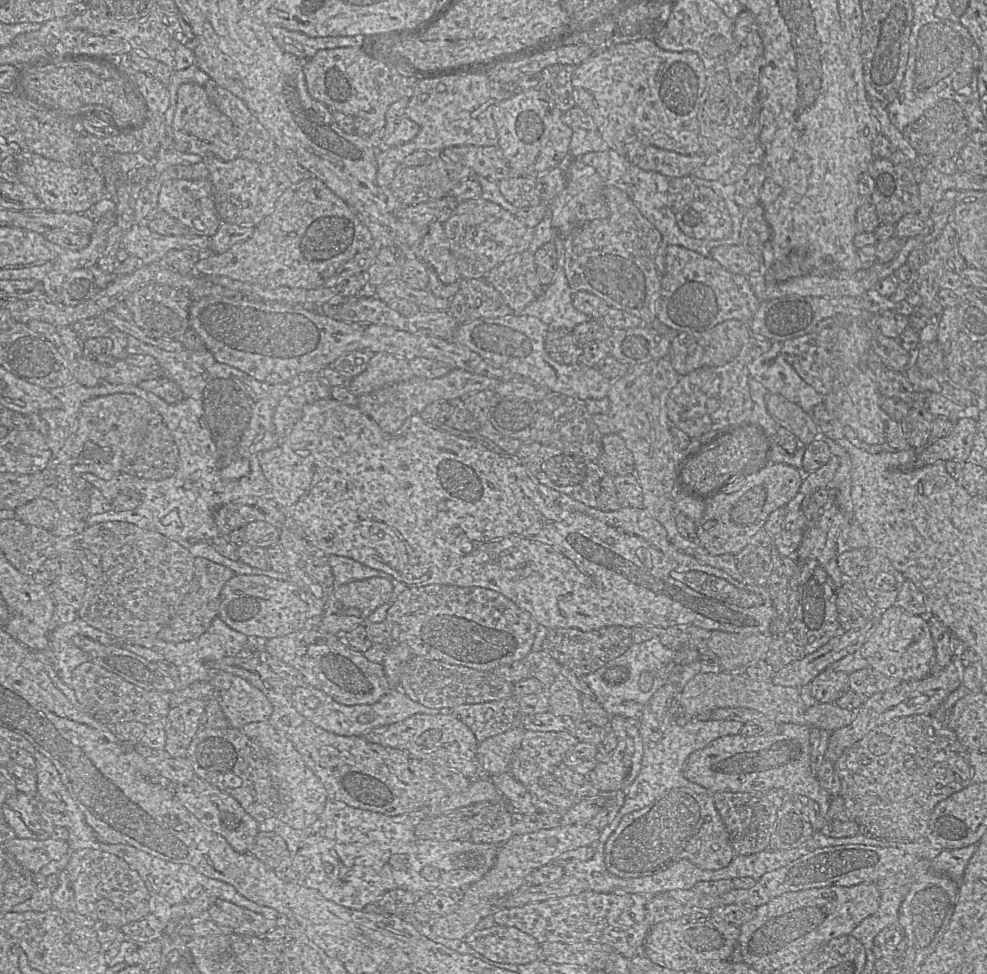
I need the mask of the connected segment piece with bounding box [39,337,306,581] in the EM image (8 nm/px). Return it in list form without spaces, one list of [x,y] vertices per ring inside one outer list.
[[[134,337],[126,338],[128,340],[127,354],[153,358],[167,379],[180,388],[183,393],[183,403],[169,405],[139,386],[103,385],[99,388],[86,388],[70,382],[62,388],[49,391],[56,400],[57,411],[39,415],[45,425],[44,440],[50,451],[47,469],[58,467],[70,456],[72,437],[83,407],[91,401],[111,396],[134,396],[149,404],[152,413],[161,418],[173,442],[176,451],[176,468],[167,479],[152,482],[139,481],[131,471],[111,481],[103,481],[91,475],[80,477],[84,478],[106,503],[110,504],[123,493],[136,493],[139,497],[139,504],[129,512],[115,512],[108,509],[98,515],[87,516],[80,521],[84,522],[84,530],[100,524],[126,524],[161,536],[181,546],[194,561],[207,561],[225,569],[232,576],[265,577],[275,581],[290,581],[288,574],[277,574],[271,570],[254,570],[219,556],[215,551],[215,546],[217,542],[226,537],[217,528],[214,516],[216,509],[236,500],[272,501],[272,492],[259,471],[257,457],[261,453],[272,450],[272,415],[279,401],[291,389],[303,384],[306,377],[298,377],[283,383],[269,383],[219,362],[208,350],[166,351],[142,343]]]

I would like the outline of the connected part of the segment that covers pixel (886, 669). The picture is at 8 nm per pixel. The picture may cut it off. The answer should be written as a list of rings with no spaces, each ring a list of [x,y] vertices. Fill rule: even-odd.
[[[897,603],[873,609],[872,626],[859,647],[868,666],[897,681],[913,681],[934,667],[934,648],[927,614],[912,614]]]

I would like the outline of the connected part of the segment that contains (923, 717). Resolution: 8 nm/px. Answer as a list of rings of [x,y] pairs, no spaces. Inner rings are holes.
[[[916,713],[908,715],[872,729],[857,743],[846,749],[835,760],[835,770],[840,781],[840,797],[848,815],[857,829],[862,834],[872,837],[875,840],[890,842],[916,843],[927,838],[930,821],[938,805],[951,794],[971,783],[967,750],[957,740],[947,719],[933,713]]]

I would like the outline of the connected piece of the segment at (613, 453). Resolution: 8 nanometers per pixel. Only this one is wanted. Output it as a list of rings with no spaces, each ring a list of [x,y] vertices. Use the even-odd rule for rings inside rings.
[[[615,433],[602,436],[601,452],[596,462],[613,478],[634,471],[631,453]]]

